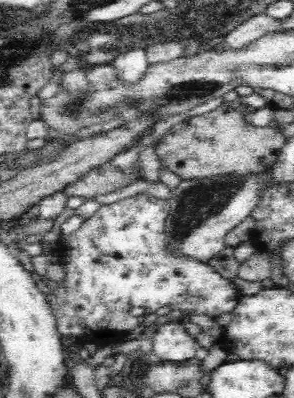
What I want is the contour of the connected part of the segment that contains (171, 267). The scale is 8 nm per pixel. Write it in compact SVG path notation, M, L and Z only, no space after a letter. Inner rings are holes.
M138 194L132 198L119 200L115 204L100 205L99 210L73 232L62 236L58 242L57 254L63 267L63 280L49 280L51 292L46 294L49 308L55 315L55 328L61 340L77 343L94 342L98 346L115 343L131 330L135 330L143 320L160 308L192 314L206 314L217 317L223 312L231 312L237 306L239 294L225 279L209 266L191 256L183 255L178 246L170 245L166 234L166 222L171 207L168 200L158 200L155 196Z

